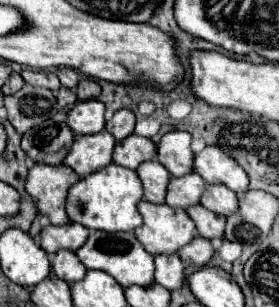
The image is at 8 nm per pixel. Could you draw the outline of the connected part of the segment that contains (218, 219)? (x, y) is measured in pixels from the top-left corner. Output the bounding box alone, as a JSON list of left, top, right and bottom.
[186,204,226,238]

